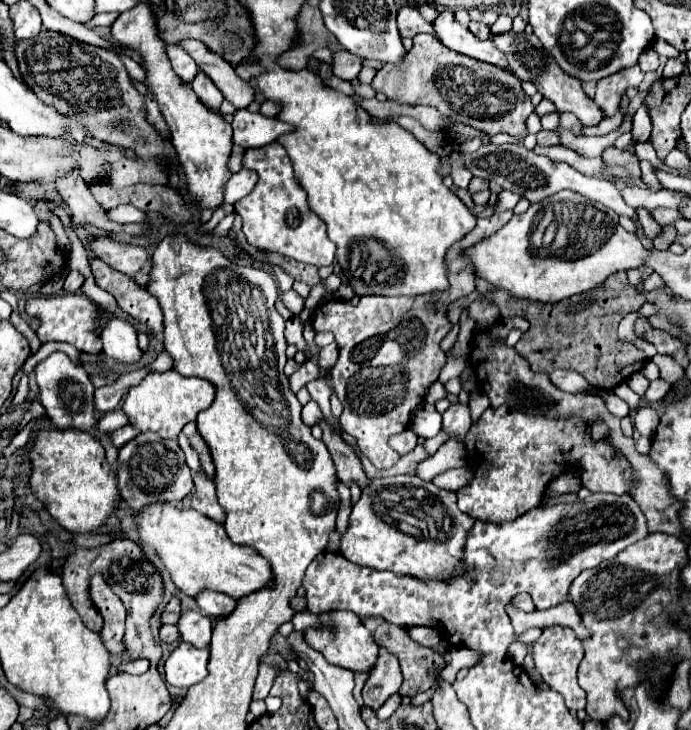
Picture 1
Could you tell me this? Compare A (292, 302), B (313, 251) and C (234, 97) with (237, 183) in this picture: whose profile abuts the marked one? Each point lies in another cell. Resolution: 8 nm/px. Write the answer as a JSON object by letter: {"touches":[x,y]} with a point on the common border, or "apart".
{"A":"apart","B":{"touches":[255,183]},"C":"apart"}

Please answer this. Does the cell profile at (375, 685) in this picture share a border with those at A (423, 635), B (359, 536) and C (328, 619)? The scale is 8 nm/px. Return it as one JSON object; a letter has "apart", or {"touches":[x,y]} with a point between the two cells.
{"A":"apart","B":"apart","C":{"touches":[376,660]}}

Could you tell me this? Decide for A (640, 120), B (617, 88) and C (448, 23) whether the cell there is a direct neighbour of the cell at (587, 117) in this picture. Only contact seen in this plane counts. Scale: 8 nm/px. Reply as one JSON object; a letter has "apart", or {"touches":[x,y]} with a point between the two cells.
{"A":"apart","B":{"touches":[599,107]},"C":{"touches":[501,52]}}

